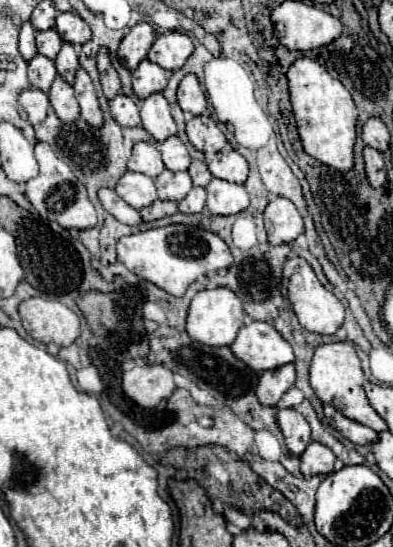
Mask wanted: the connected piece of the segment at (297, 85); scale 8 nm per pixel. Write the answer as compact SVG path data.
M311 58L295 60L287 70L287 82L303 150L325 166L331 166L341 172L351 170L353 146L357 136L357 108L351 94L337 78L333 78L321 64L317 64Z

